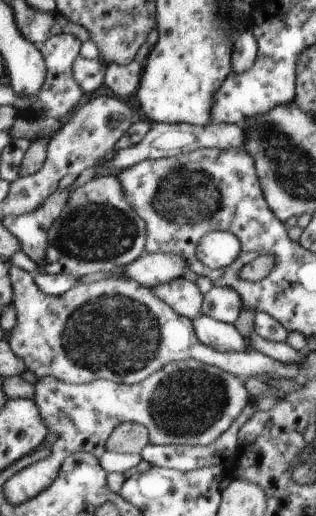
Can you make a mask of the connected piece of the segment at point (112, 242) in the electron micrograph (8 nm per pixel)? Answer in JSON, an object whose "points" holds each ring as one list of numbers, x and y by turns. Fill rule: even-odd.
{"points":[[102,173,97,178,93,179,91,183,83,185,75,189,75,193,69,197,69,205,63,209,61,217,53,223,51,231,49,231,49,249,47,249,47,263,41,263,37,266,35,271,39,271,41,274,63,274,63,275,75,275,75,277,85,277,85,275,95,275,95,273,109,273,114,271,117,267,126,267,129,263,133,263,135,258,140,257,145,252,146,241,146,223,137,214,134,207,131,207,130,201,127,199,127,191,123,189,123,181,119,179,119,173]]}

